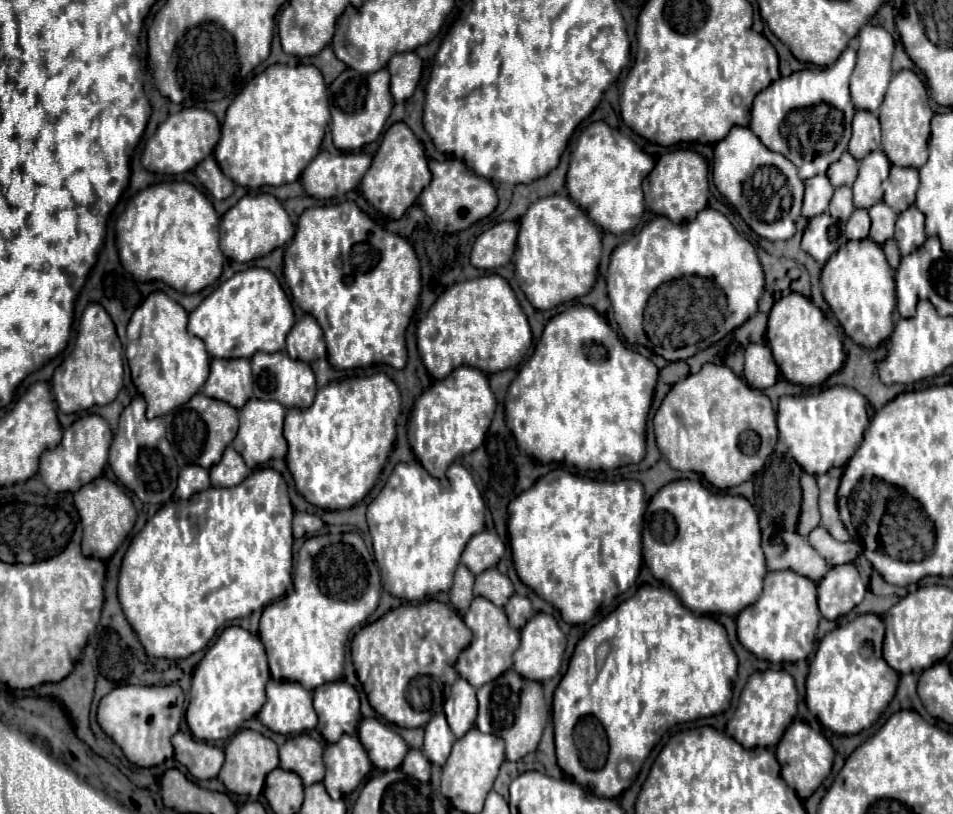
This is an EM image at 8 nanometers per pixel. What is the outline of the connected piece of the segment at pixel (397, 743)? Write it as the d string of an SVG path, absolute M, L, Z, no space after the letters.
M363 718L359 724L359 740L369 752L371 762L379 770L393 770L401 766L409 746L405 740L385 722L377 718Z

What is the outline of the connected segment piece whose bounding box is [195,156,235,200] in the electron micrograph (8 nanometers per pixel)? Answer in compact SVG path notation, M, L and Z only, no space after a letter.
M209 156L201 164L197 164L195 174L201 180L201 184L211 192L213 198L223 200L223 198L227 198L227 196L233 194L233 188L235 188L233 180L229 180L221 172L221 168L219 168L219 164L217 164L217 160L213 156Z

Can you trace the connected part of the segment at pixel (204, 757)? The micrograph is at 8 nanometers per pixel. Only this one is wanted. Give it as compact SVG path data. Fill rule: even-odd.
M177 732L171 738L171 744L175 748L175 758L197 778L197 780L209 780L215 778L221 770L221 764L225 760L225 754L221 748L205 744L195 740L189 734Z

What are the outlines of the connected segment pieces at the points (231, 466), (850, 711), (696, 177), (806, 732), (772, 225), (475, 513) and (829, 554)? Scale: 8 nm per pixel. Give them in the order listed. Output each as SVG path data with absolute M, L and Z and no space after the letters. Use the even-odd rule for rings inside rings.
M227 446L223 452L223 458L209 472L211 472L211 486L229 488L229 486L245 480L249 468L237 450L233 446Z
M861 614L825 634L809 666L805 702L813 716L835 734L857 734L869 728L891 702L899 674L883 660L885 626L877 614Z
M673 150L663 154L653 172L643 180L645 204L651 212L667 216L671 222L687 222L697 216L707 206L709 194L709 178L707 178L707 162L701 154L693 150Z
M795 720L783 734L781 742L775 748L777 760L781 764L781 776L783 780L789 784L789 788L793 788L799 798L809 798L819 784L829 776L831 766L833 766L833 758L835 758L835 750L831 748L829 740L821 734L815 732L807 722L803 720Z
M731 128L729 136L717 142L713 156L713 182L759 236L767 240L789 240L795 234L795 218L791 216L791 212L793 206L797 210L801 202L791 196L791 190L803 190L797 168L793 168L793 164L789 164L785 156L767 150L749 128ZM785 170L789 170L789 184Z
M399 462L379 496L367 506L367 524L383 588L409 602L447 592L465 544L485 528L485 502L467 468L461 464L447 468L449 488L421 470L419 462Z
M815 528L809 536L807 536L809 544L827 560L829 568L839 566L839 564L847 564L853 562L859 554L859 546L849 540L849 542L837 542L833 540L833 536L829 536L829 532L825 528Z

